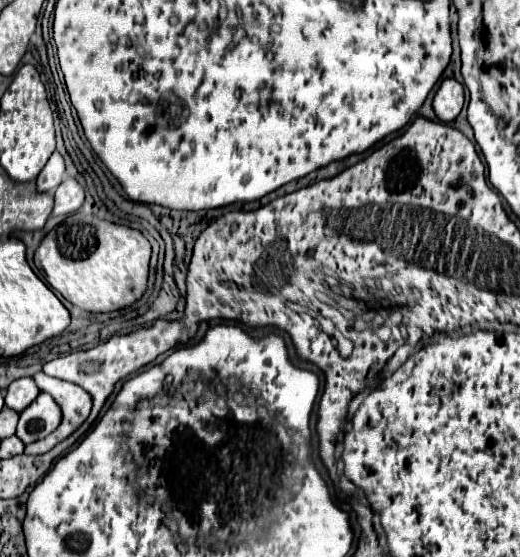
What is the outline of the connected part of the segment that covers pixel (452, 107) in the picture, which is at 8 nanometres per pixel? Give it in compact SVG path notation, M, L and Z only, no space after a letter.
M453 77L443 79L433 97L433 109L437 117L443 123L449 123L459 115L461 107L463 107L463 85Z

